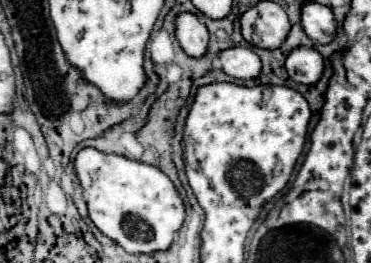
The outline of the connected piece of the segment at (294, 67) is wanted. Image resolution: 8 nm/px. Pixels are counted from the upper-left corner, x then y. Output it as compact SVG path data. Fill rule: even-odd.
M294 49L294 53L290 53L290 57L286 59L286 69L292 81L314 85L320 81L324 73L324 59L316 49Z

